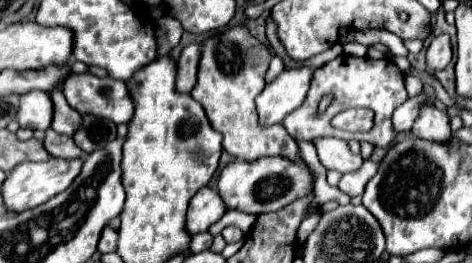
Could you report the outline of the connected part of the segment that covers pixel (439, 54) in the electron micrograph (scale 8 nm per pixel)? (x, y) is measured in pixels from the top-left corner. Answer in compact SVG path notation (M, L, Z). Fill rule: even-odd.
M437 35L433 37L429 49L427 49L427 65L431 71L441 71L449 65L451 61L451 43L449 43L449 35Z

